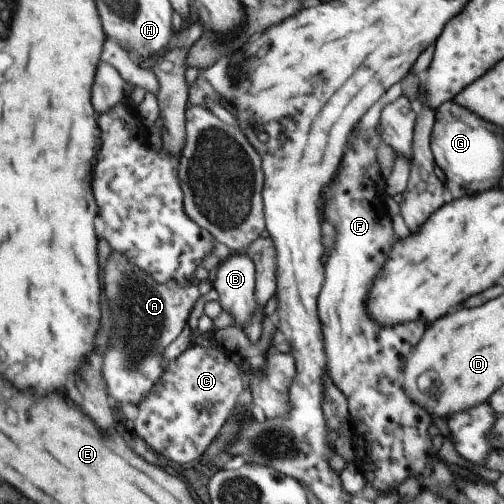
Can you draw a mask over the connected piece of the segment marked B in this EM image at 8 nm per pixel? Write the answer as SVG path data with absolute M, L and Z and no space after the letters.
M231 253L219 263L213 272L213 288L218 293L218 302L225 312L229 312L235 320L235 325L241 329L247 328L257 312L256 281L258 271L254 259L246 253Z

